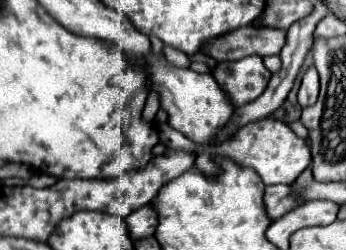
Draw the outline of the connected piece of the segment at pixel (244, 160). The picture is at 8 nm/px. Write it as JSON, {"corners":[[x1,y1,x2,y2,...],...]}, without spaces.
{"corners":[[268,117,260,119,256,123,248,123,242,129,238,129,228,141,220,145,200,145,194,143,179,131,176,131,168,123,159,126,159,130,165,130,165,134,160,133,160,142,164,143,169,149,182,149,194,151,197,154,195,168,205,175,218,175,220,167,214,163,215,157,228,157,236,161,242,167,252,167,264,185,278,185,286,183,290,185,310,163,310,145,300,139,286,123]]}

